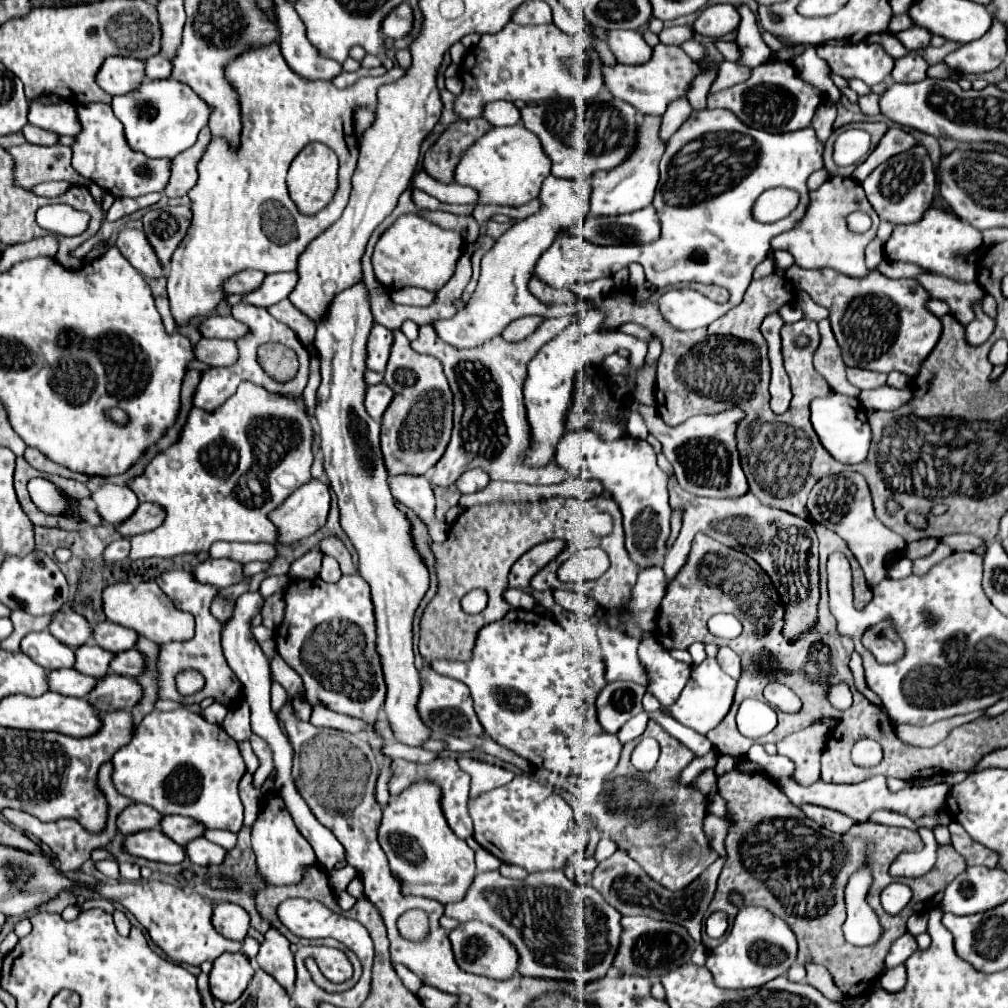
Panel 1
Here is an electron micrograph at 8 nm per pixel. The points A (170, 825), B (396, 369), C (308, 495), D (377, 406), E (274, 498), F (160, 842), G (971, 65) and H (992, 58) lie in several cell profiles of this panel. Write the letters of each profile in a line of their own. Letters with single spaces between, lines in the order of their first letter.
A
B
C
D
E
F
G H

